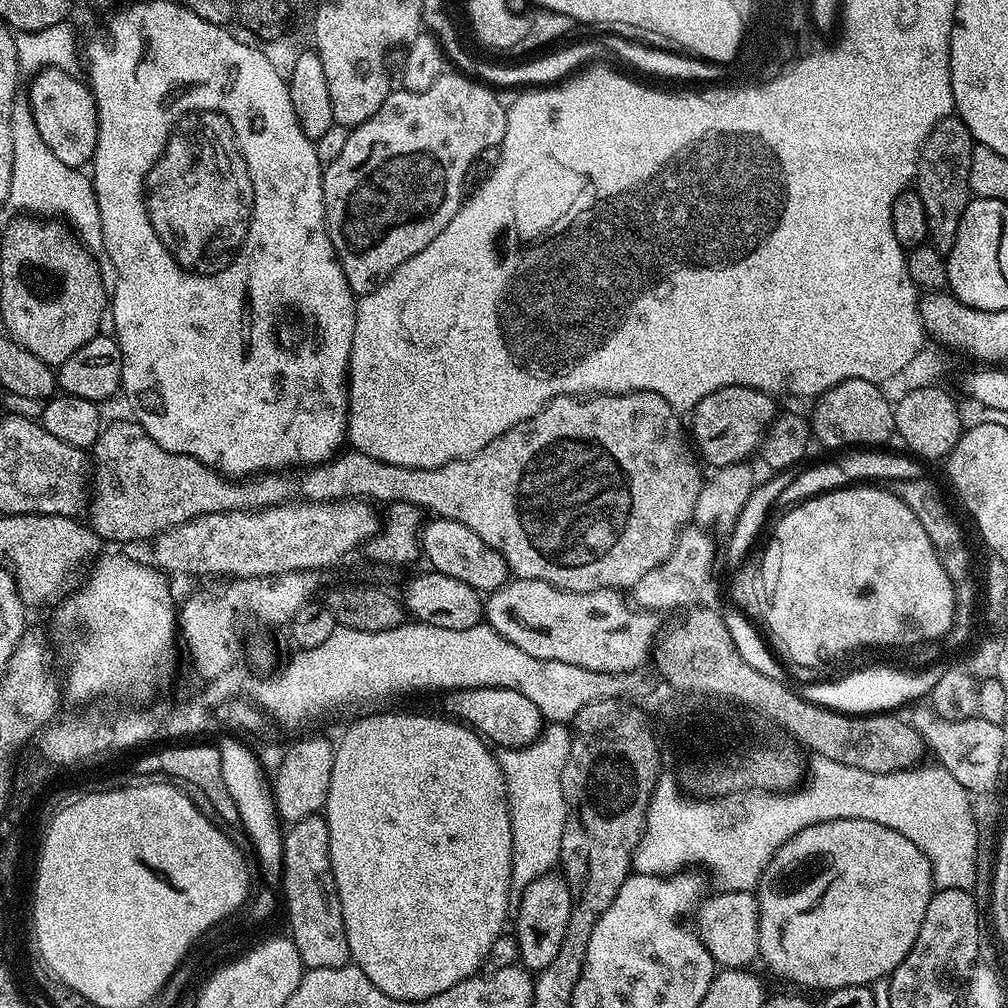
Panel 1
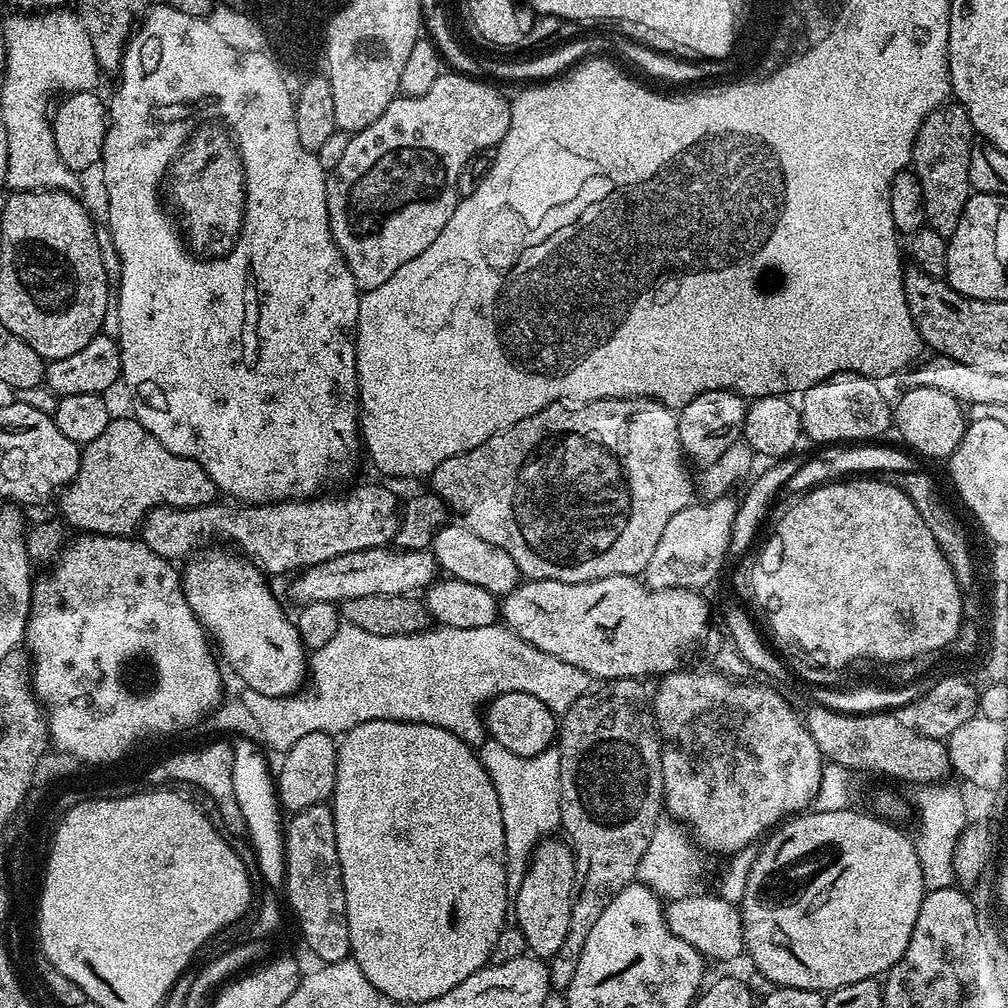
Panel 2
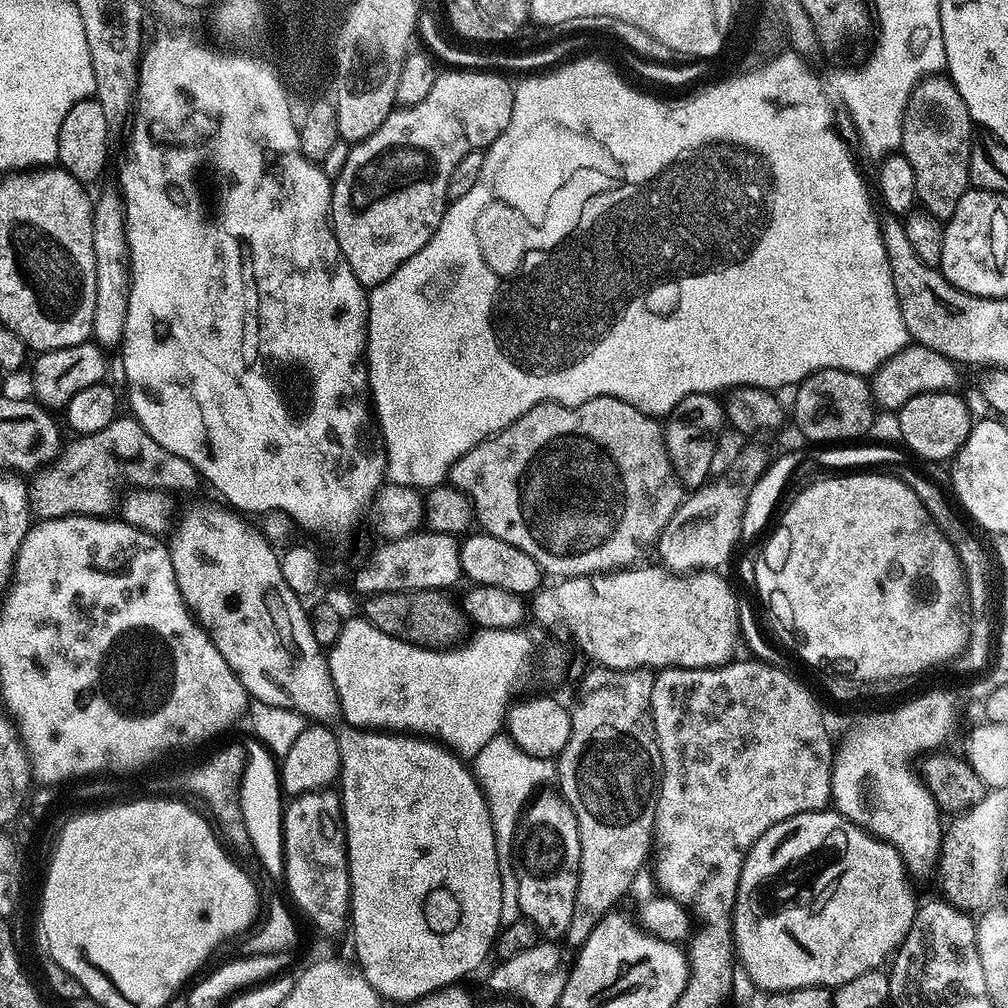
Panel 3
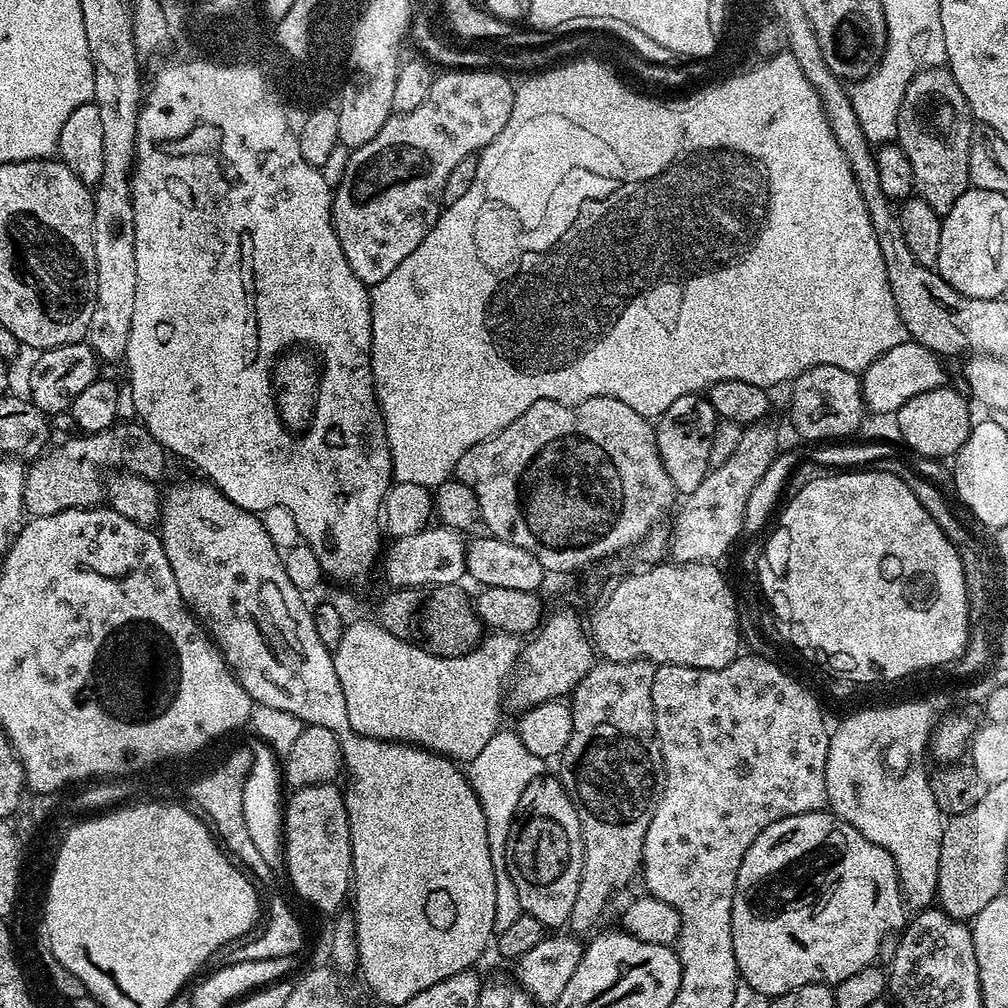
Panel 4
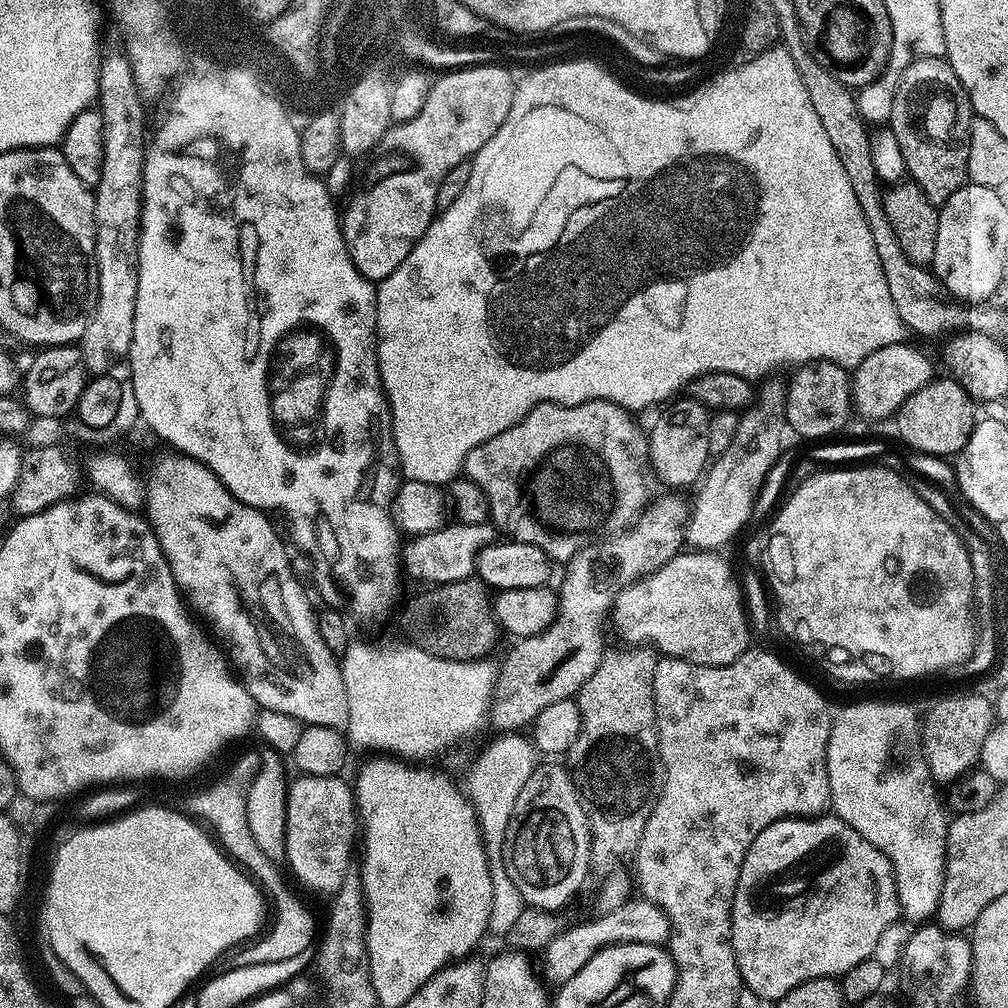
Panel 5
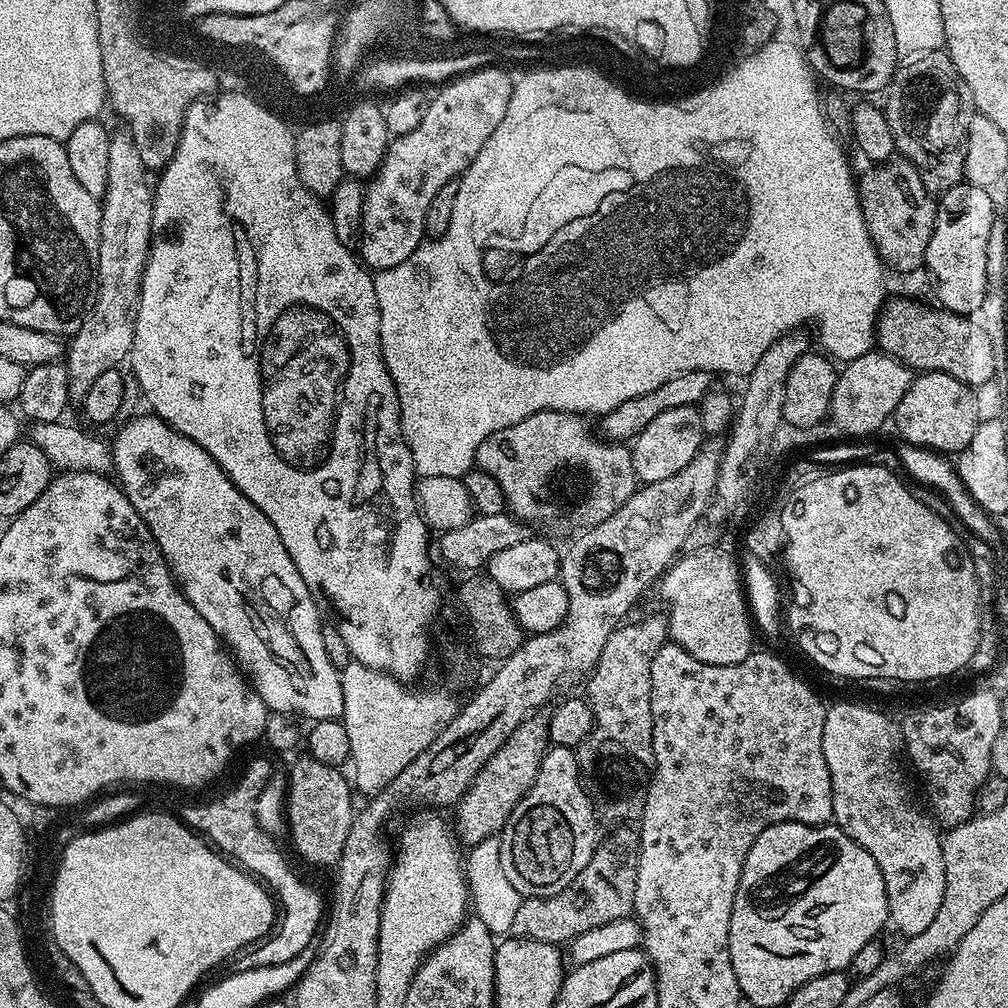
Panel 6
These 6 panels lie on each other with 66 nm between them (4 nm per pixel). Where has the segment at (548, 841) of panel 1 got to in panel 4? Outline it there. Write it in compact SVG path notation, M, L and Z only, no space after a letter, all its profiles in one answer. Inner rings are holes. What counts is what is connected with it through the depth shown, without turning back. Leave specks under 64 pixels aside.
M497 730L490 742L486 742L485 748L478 753L478 758L471 760L466 768L469 785L475 790L486 814L488 845L492 850L492 861L498 866L505 863L512 825L526 786L530 786L532 780L538 779L546 772L545 761L530 754L530 750L522 746L515 731L504 731Z

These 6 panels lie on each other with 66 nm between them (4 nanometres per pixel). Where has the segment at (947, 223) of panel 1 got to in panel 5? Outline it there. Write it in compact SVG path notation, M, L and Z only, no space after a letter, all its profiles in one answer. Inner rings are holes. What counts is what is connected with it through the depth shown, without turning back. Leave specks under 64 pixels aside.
M918 56L909 61L900 81L892 88L892 109L887 123L894 138L898 138L911 183L923 190L931 204L940 206L954 190L969 183L972 103L944 56Z

